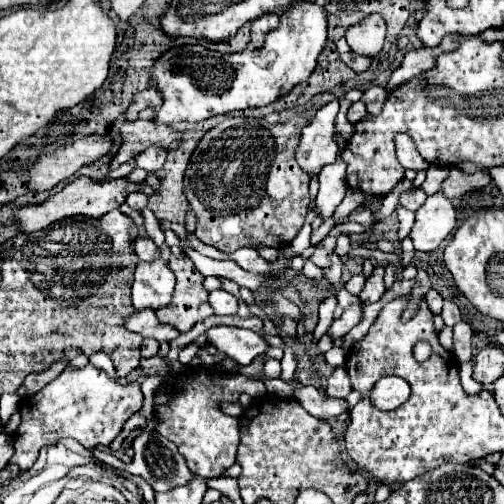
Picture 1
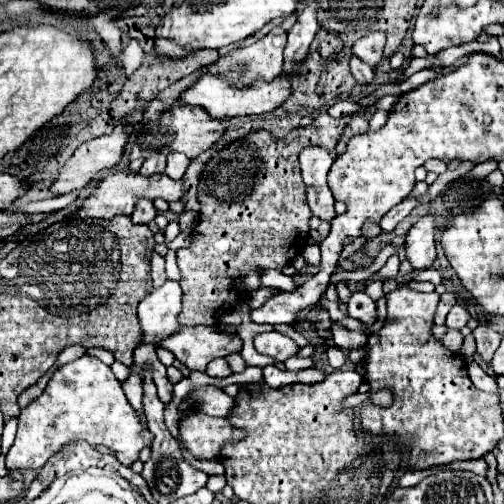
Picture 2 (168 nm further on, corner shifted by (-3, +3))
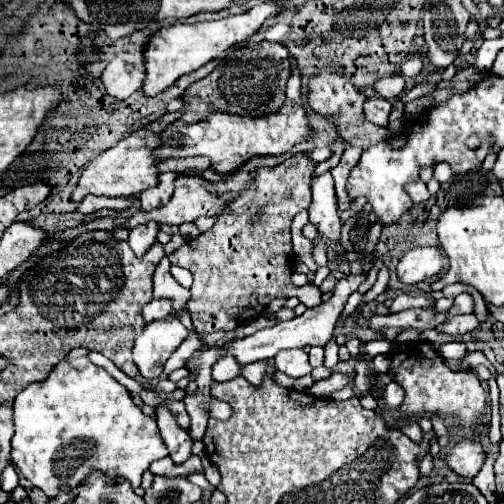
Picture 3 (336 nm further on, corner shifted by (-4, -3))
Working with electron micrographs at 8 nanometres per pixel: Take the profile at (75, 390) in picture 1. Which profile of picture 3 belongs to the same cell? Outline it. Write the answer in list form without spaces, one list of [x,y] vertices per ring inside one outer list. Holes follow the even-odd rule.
[[[87,357],[61,361],[45,381],[25,387],[13,403],[15,409],[15,435],[11,439],[11,461],[19,473],[35,487],[43,489],[47,497],[55,497],[59,489],[71,489],[91,469],[105,471],[109,477],[123,475],[131,481],[133,489],[141,485],[141,475],[155,459],[169,455],[153,417],[141,413],[131,401],[129,391],[117,383],[103,367],[93,365]]]

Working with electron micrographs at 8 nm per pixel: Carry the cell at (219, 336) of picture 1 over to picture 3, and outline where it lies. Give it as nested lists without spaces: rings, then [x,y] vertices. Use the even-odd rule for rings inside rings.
[[[283,349],[275,355],[275,367],[289,377],[301,377],[311,373],[307,353],[303,349]]]

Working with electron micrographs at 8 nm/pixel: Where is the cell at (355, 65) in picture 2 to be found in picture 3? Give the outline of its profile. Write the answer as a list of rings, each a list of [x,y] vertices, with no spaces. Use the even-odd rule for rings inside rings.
[[[373,95],[373,97],[367,97],[365,105],[363,105],[363,111],[365,111],[365,117],[373,123],[381,123],[381,125],[387,125],[387,117],[389,117],[389,111],[391,111],[391,103]]]

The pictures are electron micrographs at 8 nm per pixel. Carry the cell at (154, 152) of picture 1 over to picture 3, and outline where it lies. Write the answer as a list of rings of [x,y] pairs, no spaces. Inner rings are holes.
[[[161,173],[159,175],[159,183],[139,195],[141,209],[153,209],[153,207],[159,207],[159,205],[167,203],[171,193],[173,193],[175,177],[177,177],[175,173]]]

